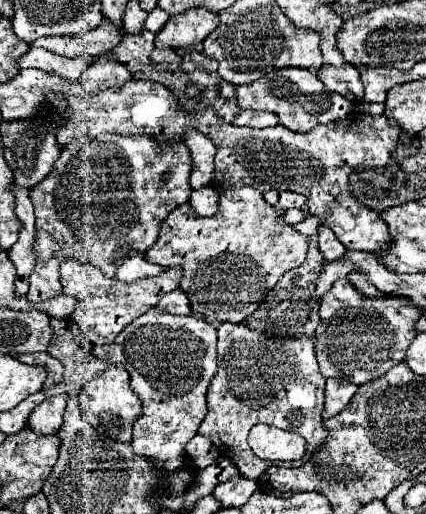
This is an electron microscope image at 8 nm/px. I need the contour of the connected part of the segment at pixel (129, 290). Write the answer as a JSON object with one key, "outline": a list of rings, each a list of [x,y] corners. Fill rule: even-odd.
{"outline":[[[66,260],[60,266],[60,282],[64,288],[66,296],[74,296],[78,300],[78,308],[72,314],[72,320],[80,326],[82,334],[92,342],[92,344],[110,344],[114,338],[138,316],[148,312],[152,306],[158,304],[158,300],[172,292],[174,288],[180,286],[182,280],[182,270],[178,268],[166,268],[162,276],[158,278],[144,278],[132,284],[120,282],[120,280],[110,280],[102,276],[98,268],[92,266],[82,266],[80,262]]]}

